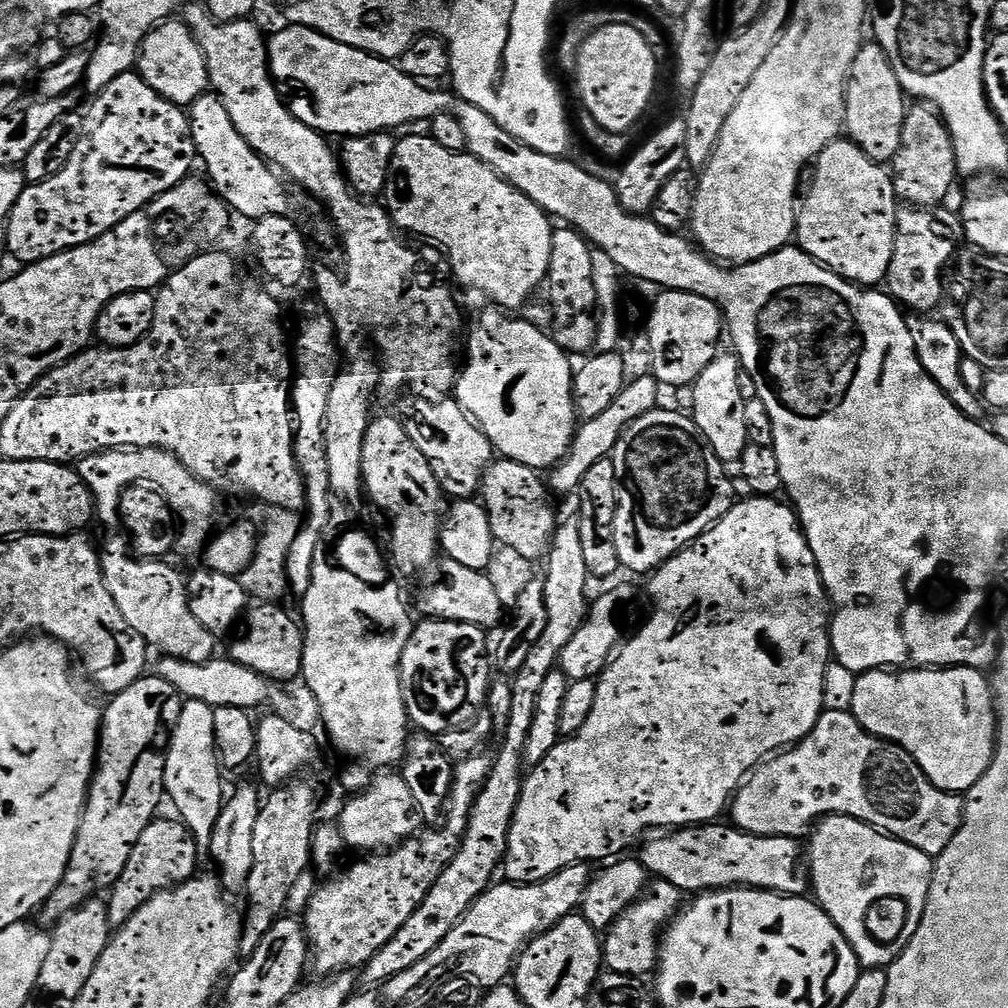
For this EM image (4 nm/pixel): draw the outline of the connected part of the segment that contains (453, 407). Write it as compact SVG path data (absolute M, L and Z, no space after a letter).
M436 398L431 404L420 400L416 412L424 420L403 421L406 434L426 454L434 478L438 478L440 489L448 498L472 498L481 491L484 477L494 460L494 449L486 434L475 420L471 419L464 407L454 398Z

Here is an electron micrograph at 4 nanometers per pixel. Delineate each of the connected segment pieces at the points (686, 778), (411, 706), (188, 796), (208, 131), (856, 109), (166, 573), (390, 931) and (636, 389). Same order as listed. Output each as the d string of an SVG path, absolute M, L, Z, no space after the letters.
M758 495L748 499L752 500L733 503L732 509L715 526L651 573L652 604L656 609L652 617L637 630L636 637L630 642L628 640L615 653L614 659L599 675L590 718L582 730L578 730L574 736L561 739L554 750L550 750L550 754L546 754L546 758L527 773L516 816L508 831L508 855L502 865L502 872L509 876L505 877L511 883L540 884L572 864L592 860L608 862L623 857L627 853L624 851L651 828L679 830L719 821L723 817L720 815L723 812L725 815L733 796L753 769L765 763L773 754L800 743L814 730L818 718L825 711L822 682L826 682L826 670L832 656L828 591L824 589L816 559L800 526L799 515L791 503L779 504L779 499Z
M426 618L419 621L403 651L400 680L411 723L431 736L459 731L487 705L494 679L487 631L472 623Z
M197 700L185 701L182 714L172 731L172 738L166 758L164 791L167 799L177 808L178 818L188 827L201 849L212 846L214 826L220 811L224 808L226 791L220 766L220 756L216 752L214 738L214 712L208 703Z
M215 94L199 96L187 109L187 113L190 134L194 138L199 163L201 165L204 163L211 187L229 209L235 215L237 212L238 215L245 216L249 222L255 222L267 216L289 215L289 185L286 183L285 177L268 161L263 160L248 145L246 138L242 138L242 134L238 134L234 122L230 122L230 114L226 114L226 106L222 106L219 96Z
M865 42L858 50L858 58L854 58L854 66L848 75L848 89L844 92L844 128L847 139L857 144L868 157L878 164L887 165L898 154L898 146L902 142L902 122L906 111L906 93L898 82L898 74L894 74L894 66L886 58L886 54L875 42Z
M112 540L100 552L100 569L110 590L110 598L122 610L129 626L149 646L164 656L173 656L182 662L205 664L216 655L217 633L206 630L190 610L188 585L185 577L179 576L168 562L134 558L129 541Z
M488 754L471 756L461 760L455 765L453 774L452 792L448 796L446 805L446 819L444 828L437 832L421 831L403 844L385 851L383 854L372 854L368 860L360 860L352 864L344 873L341 871L329 884L324 884L312 896L308 904L308 913L302 916L302 923L314 945L314 968L321 972L321 977L328 978L337 972L345 970L360 970L368 964L372 958L392 938L406 926L406 920L422 906L422 902L441 874L444 867L450 863L460 849L460 842L464 838L464 832L468 829L468 819L472 813L472 807L476 801L476 795L480 788L488 781L488 775L492 772L493 757Z
M650 374L635 378L627 383L622 394L610 404L609 409L605 413L600 414L596 419L585 421L576 431L572 439L571 449L568 455L560 461L548 476L549 489L557 495L566 494L574 489L576 491L581 487L583 478L588 470L596 462L607 459L613 449L616 448L617 442L620 440L621 434L638 418L653 411L658 400L658 390L660 390L659 381Z

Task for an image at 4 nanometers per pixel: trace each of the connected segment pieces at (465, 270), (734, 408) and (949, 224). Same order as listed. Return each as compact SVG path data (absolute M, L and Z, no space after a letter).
M428 134L397 139L382 200L393 224L408 224L408 228L416 228L416 232L428 232L428 236L444 240L452 252L447 263L456 275L457 282L464 288L473 288L489 296L492 299L489 301L501 309L522 307L535 294L536 287L539 284L541 287L548 279L554 231L548 213L543 212L510 182L503 180L494 169L486 166L486 162L467 151L446 150L446 146Z
M717 354L710 362L710 366L702 370L702 374L690 388L690 393L692 392L691 415L699 426L700 433L707 438L716 457L725 462L739 461L740 455L750 443L746 434L746 414L744 413L746 396L738 382L741 371L740 361L735 355Z
M948 206L897 207L894 254L890 258L886 277L886 288L892 299L905 309L912 308L908 310L916 314L935 313L944 298L946 269L953 263L961 247L959 244L962 244L960 217L953 209L951 212Z

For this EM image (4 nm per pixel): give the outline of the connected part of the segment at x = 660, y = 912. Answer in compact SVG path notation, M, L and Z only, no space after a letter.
M657 879L644 895L631 904L612 923L611 928L607 929L602 940L607 971L625 978L644 976L647 972L648 975L655 973L660 958L662 929L676 919L685 900L685 893L681 892L678 886L668 880Z

